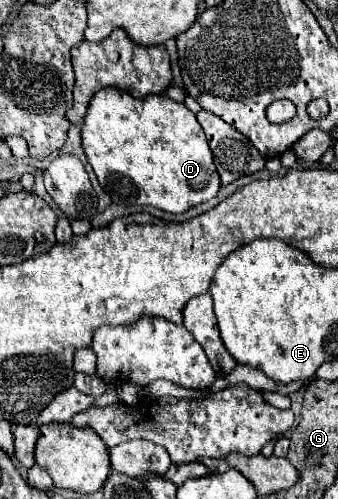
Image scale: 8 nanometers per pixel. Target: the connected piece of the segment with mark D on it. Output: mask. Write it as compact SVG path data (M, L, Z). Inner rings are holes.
M105 87L89 103L81 137L99 185L117 205L137 203L183 213L219 191L213 155L195 113L167 95L133 99L119 87Z

